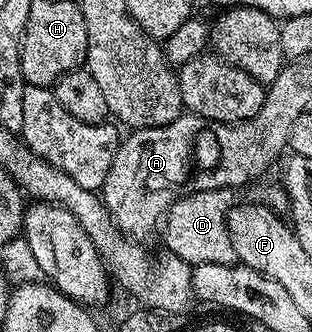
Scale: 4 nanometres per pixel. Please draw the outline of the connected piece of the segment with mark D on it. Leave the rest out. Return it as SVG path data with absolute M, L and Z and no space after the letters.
M202 190L196 194L187 194L167 209L161 223L163 242L170 253L176 254L192 266L201 264L232 264L236 261L233 252L233 240L229 240L227 213L237 205L236 191Z

